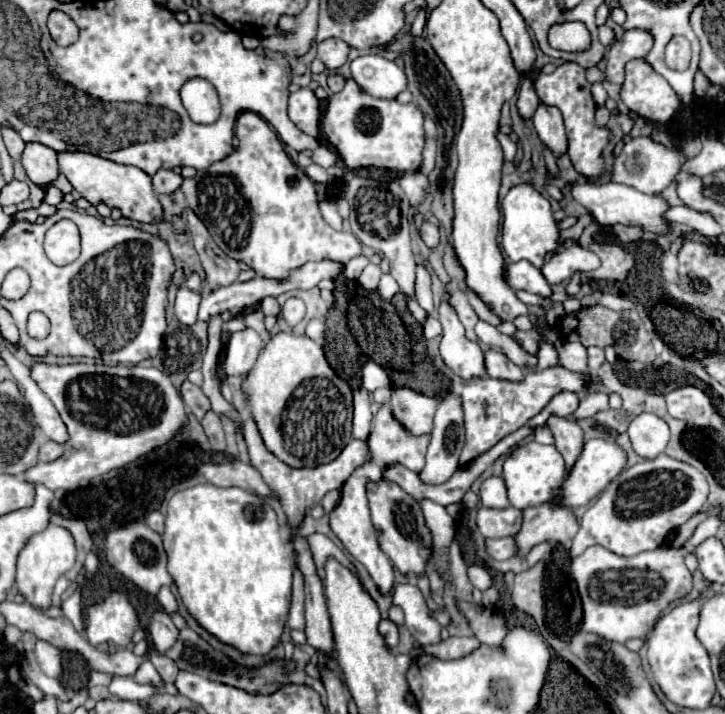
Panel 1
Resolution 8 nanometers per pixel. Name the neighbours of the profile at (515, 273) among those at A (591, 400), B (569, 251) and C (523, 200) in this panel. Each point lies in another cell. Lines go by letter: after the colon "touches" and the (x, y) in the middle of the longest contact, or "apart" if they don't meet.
A: apart
B: touches (545, 277)
C: touches (527, 261)

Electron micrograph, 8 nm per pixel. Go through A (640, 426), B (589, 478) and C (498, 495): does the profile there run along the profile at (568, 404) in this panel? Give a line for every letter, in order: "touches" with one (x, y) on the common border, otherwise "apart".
A: apart
B: apart
C: apart

